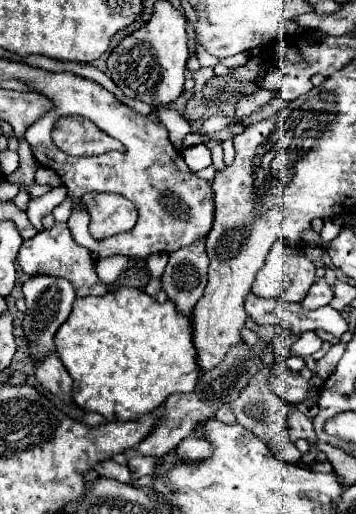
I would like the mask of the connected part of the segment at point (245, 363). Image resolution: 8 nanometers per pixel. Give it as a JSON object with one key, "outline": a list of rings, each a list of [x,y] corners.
{"outline":[[[261,325],[257,329],[257,345],[251,347],[247,343],[239,343],[233,345],[225,359],[211,371],[203,371],[203,375],[199,377],[195,389],[191,393],[179,393],[179,395],[171,395],[167,401],[165,401],[165,413],[163,413],[163,423],[159,423],[155,427],[155,431],[143,441],[137,445],[137,449],[143,453],[143,455],[153,455],[153,457],[163,457],[167,455],[169,451],[173,451],[173,447],[177,447],[181,443],[181,439],[193,435],[193,431],[199,427],[199,423],[211,419],[217,409],[221,409],[225,403],[231,403],[239,397],[241,389],[257,375],[259,367],[261,367],[261,355],[265,349],[271,347],[271,343],[283,335],[283,329],[277,327],[277,325]]]}

